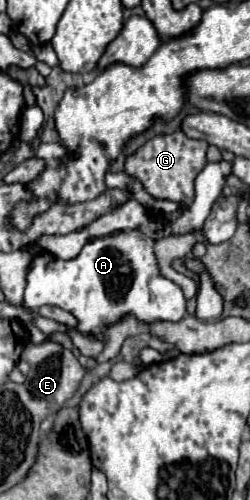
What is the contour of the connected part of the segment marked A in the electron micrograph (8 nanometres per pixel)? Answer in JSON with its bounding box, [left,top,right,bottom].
[22,231,186,335]

